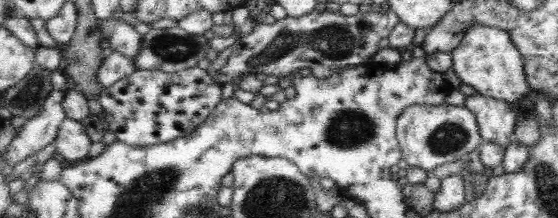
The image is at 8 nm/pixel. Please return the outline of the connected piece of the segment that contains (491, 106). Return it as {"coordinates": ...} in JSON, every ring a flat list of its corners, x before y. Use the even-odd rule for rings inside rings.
{"coordinates":[[477,92,466,97,464,105,477,114,484,140,499,143,505,148,515,141,514,132,518,115,507,101]]}

